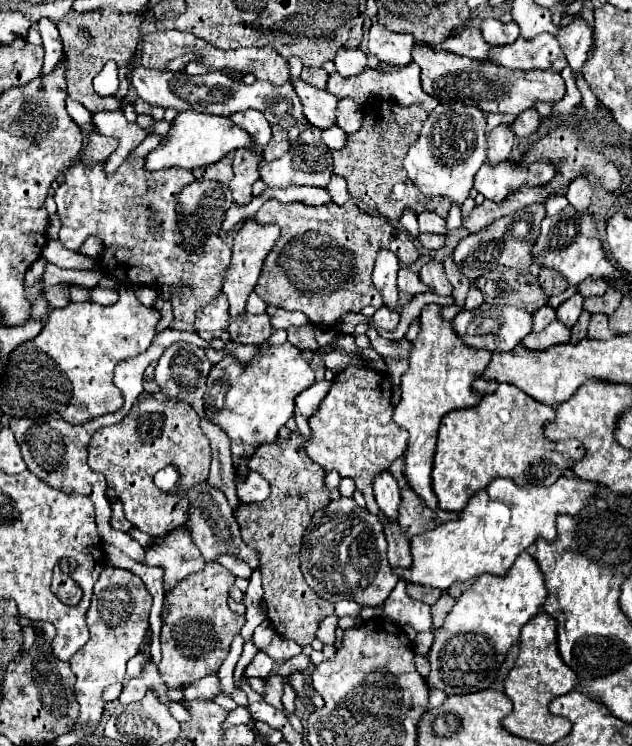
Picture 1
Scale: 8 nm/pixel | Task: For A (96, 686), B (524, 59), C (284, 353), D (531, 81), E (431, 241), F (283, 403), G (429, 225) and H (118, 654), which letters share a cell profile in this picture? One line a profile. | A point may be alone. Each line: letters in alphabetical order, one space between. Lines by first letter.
A H
B
C F
D
E
G

